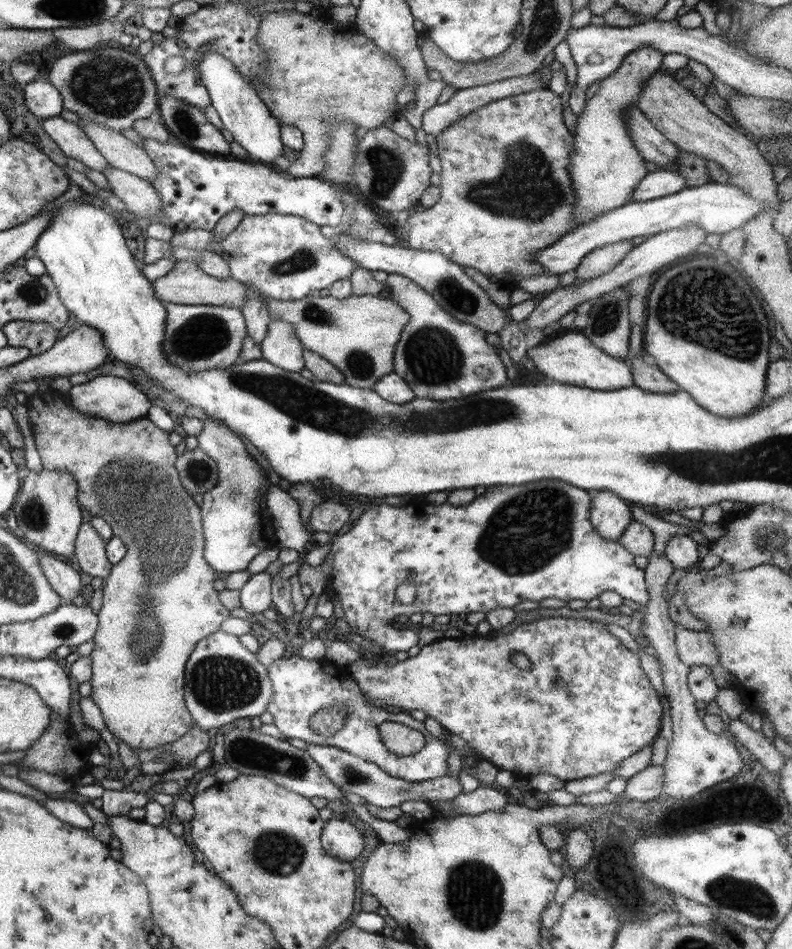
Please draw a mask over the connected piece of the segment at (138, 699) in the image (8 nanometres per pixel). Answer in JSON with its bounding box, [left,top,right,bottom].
[24,389,230,750]

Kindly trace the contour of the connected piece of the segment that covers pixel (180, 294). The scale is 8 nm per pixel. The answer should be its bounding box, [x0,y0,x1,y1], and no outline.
[151,260,247,309]

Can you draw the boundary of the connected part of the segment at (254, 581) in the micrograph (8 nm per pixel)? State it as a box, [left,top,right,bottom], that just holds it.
[239,571,271,614]

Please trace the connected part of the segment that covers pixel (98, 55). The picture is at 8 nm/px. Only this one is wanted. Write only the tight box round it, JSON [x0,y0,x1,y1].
[47,41,158,133]

